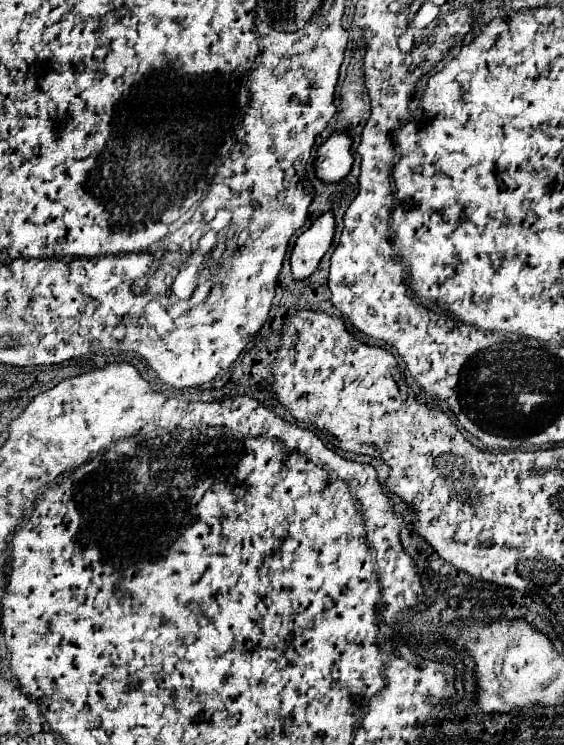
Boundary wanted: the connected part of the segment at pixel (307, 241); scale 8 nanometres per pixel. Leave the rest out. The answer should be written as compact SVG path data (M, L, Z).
M324 212L312 222L312 226L308 230L304 230L298 236L296 246L292 250L292 274L298 280L308 278L316 270L322 256L326 254L326 250L332 244L334 228L336 228L334 214Z

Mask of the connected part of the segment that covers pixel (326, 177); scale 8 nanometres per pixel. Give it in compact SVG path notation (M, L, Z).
M334 130L316 152L316 172L324 182L340 182L352 168L352 136Z

